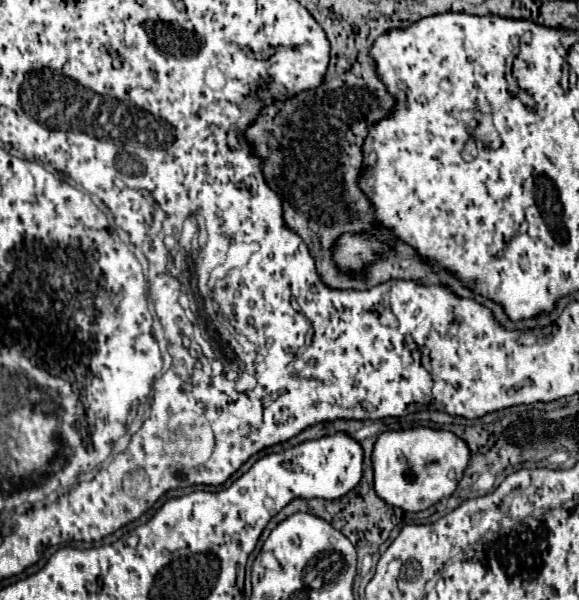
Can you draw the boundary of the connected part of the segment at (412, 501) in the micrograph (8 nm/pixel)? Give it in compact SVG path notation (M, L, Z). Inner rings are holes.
M410 428L410 430L390 430L378 436L374 450L372 450L372 468L374 468L374 490L386 504L402 508L406 512L420 512L430 508L442 498L448 498L462 478L464 468L468 466L468 448L466 444L446 430L432 430L432 428Z

